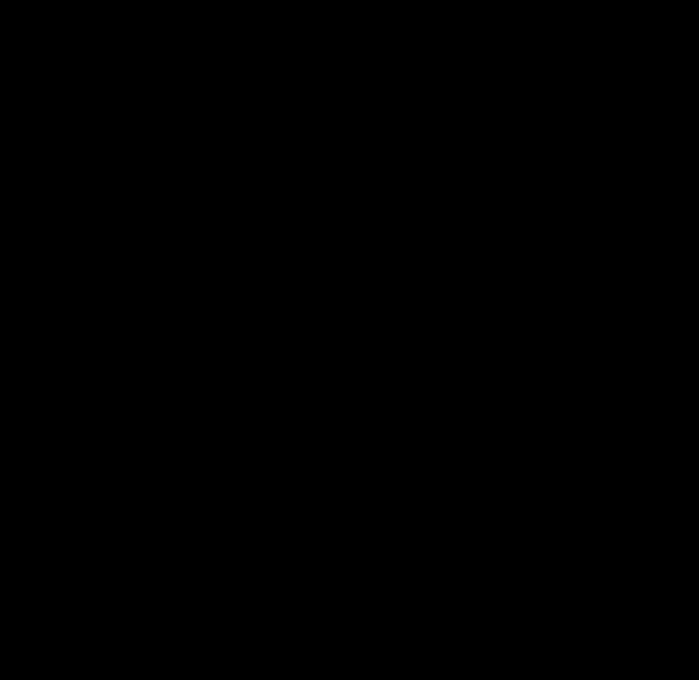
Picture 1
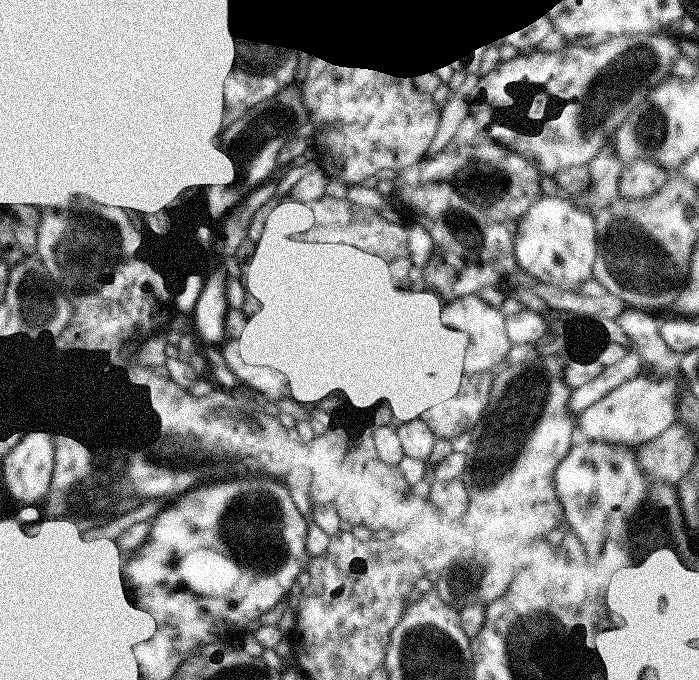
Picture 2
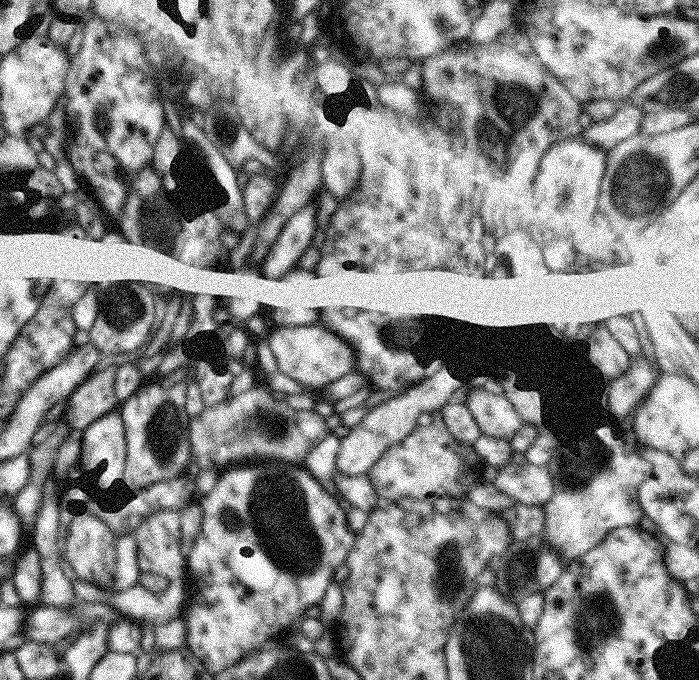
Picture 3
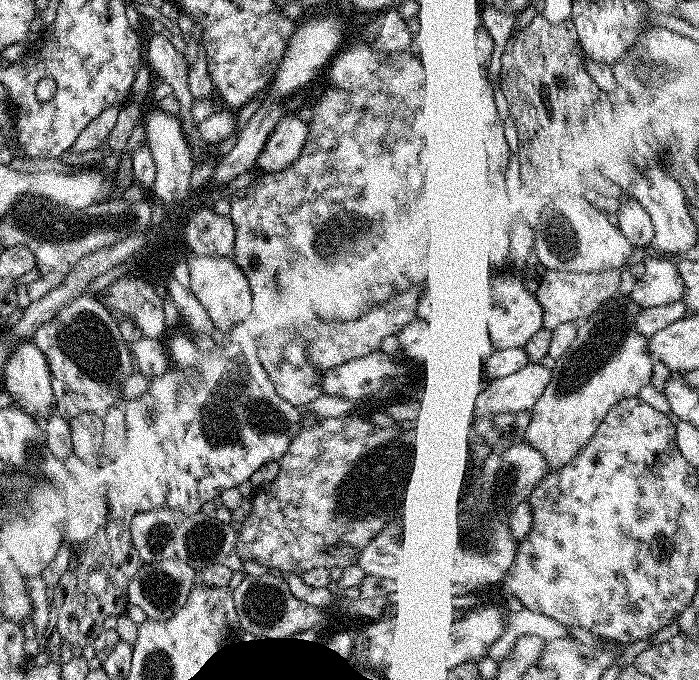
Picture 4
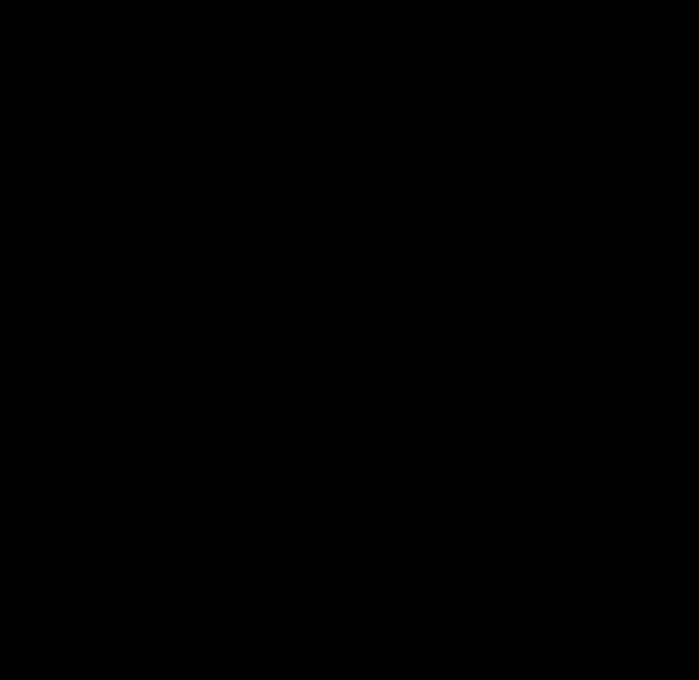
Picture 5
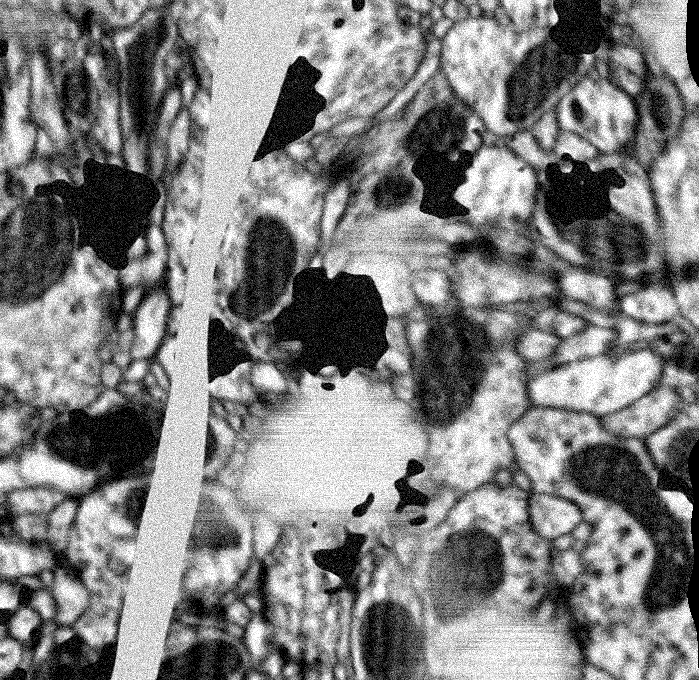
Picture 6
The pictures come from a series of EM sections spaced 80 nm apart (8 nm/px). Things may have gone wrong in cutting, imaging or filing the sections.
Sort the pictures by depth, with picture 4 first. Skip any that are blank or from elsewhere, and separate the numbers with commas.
4, 3, 2, 6

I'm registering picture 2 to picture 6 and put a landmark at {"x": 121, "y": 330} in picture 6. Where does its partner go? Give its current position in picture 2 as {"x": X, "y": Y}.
{"x": 180, "y": 331}

